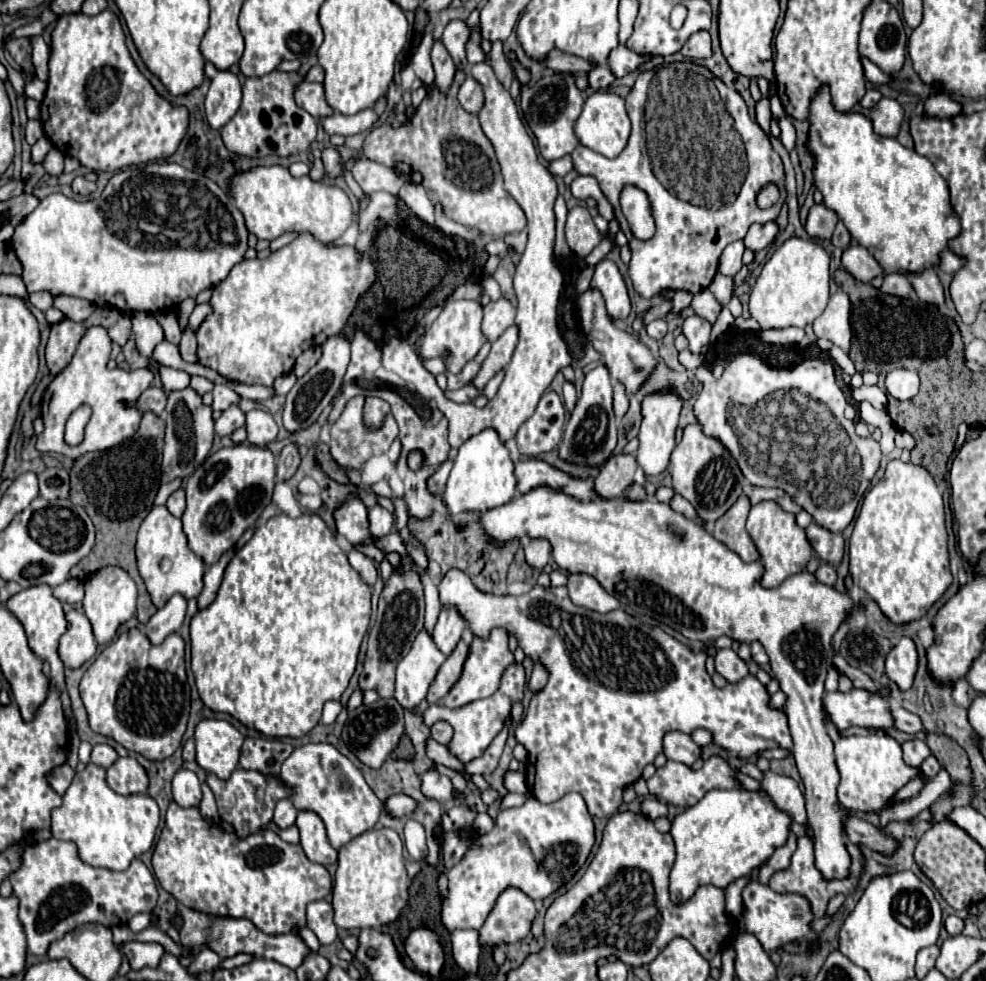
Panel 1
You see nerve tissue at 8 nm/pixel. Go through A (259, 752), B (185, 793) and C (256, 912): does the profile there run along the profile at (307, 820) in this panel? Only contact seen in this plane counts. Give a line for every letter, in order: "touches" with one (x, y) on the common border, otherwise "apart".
A: apart
B: apart
C: touches (311, 860)

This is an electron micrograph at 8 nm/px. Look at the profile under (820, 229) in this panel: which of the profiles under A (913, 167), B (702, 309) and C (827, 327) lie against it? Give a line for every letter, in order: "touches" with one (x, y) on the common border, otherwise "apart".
A: touches (832, 210)
B: apart
C: apart

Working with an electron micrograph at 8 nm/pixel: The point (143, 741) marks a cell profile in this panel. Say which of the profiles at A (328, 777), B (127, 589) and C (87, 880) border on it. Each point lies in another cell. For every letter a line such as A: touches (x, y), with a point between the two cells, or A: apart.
A: apart
B: touches (110, 641)
C: apart

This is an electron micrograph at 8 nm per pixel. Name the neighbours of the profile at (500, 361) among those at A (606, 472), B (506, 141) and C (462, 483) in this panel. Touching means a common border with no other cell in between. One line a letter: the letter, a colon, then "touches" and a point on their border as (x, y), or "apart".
A: apart
B: touches (516, 345)
C: apart

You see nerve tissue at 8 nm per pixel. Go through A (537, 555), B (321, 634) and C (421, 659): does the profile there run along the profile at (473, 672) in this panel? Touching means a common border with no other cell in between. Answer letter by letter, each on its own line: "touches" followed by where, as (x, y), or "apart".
A: apart
B: apart
C: apart

